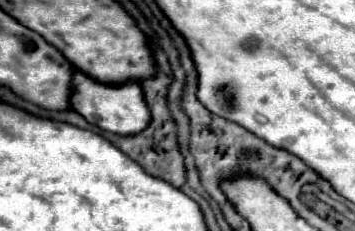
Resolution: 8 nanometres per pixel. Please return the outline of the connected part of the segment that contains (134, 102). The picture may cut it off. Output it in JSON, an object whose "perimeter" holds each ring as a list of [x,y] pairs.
{"perimeter":[[[75,71],[75,99],[71,99],[71,105],[91,125],[115,135],[135,135],[143,131],[143,127],[147,127],[147,123],[151,121],[151,113],[147,109],[139,83],[125,83],[119,87],[103,85],[81,71]]]}

